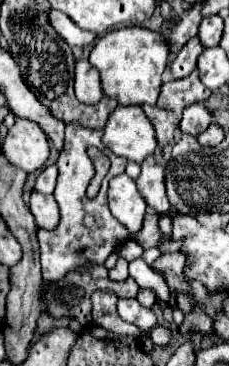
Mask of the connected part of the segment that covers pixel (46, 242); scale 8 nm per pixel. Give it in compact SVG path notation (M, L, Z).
M75 123L67 125L65 147L57 159L59 177L57 177L57 187L55 187L55 201L59 205L61 219L59 219L59 225L51 231L37 229L37 239L41 247L41 271L43 271L43 281L47 285L61 281L71 271L85 269L89 263L103 265L105 259L115 252L119 243L127 237L127 229L111 215L107 207L107 181L125 171L127 159L107 153L107 157L111 159L111 169L103 181L99 195L95 199L89 199L85 193L91 181L91 159L87 155L87 147L105 149L101 143L101 129L85 129Z

